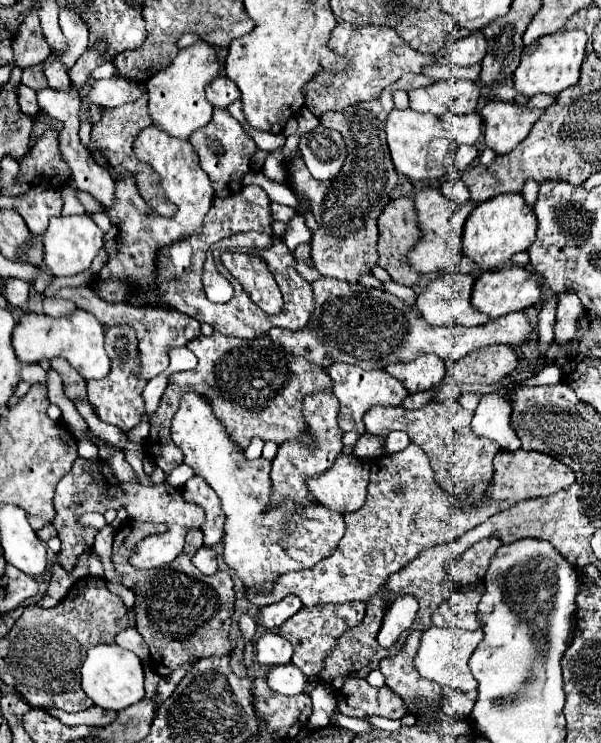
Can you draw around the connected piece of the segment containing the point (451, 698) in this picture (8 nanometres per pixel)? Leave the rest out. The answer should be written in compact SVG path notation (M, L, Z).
M451 691L441 701L441 710L455 719L468 718L474 706L474 700L461 691Z

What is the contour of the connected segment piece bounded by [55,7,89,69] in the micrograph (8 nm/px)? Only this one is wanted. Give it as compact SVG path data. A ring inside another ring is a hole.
M61 7L59 9L59 25L69 41L69 49L65 53L55 53L55 57L59 57L67 69L81 57L81 53L87 49L87 41L89 41L89 27L87 23L81 19L79 13L75 13L69 7Z

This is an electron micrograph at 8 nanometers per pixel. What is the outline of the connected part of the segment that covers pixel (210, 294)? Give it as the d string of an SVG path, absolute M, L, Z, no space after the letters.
M211 251L207 253L201 281L203 281L203 289L205 289L205 295L207 295L209 301L213 301L213 303L227 303L233 297L233 287L229 285L229 281L223 281L219 271L213 267Z

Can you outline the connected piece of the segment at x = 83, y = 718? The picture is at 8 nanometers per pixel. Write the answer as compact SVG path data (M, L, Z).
M93 705L93 707L85 709L85 711L79 711L79 713L65 713L65 711L59 711L59 709L47 709L47 713L51 717L55 717L57 721L61 721L63 725L91 725L91 727L109 725L117 717L115 711L101 709L97 705Z

